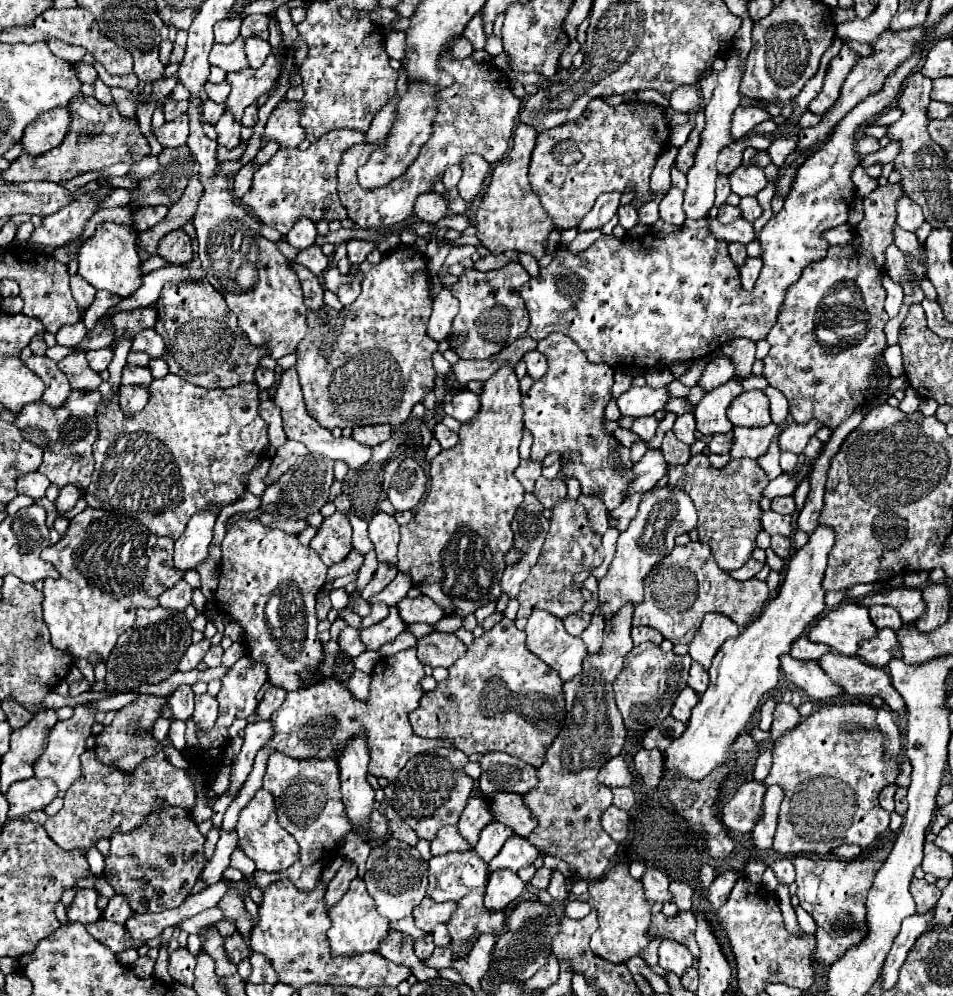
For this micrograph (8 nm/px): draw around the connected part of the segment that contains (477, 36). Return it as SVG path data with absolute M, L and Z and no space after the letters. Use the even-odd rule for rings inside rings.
M474 16L468 22L468 28L464 30L464 38L470 40L474 50L484 50L484 46L486 46L486 34L482 30L482 18L480 16Z

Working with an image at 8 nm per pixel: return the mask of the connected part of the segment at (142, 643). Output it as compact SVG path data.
M162 606L156 608L138 608L136 612L136 622L132 628L128 628L112 654L108 656L108 674L106 674L106 688L116 690L116 692L126 692L134 686L140 684L158 684L172 676L176 672L176 664L180 662L182 654L192 642L192 626L184 612L176 610L166 610Z

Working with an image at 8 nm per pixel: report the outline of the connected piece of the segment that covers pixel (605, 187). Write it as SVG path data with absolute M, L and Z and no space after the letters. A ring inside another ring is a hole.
M596 98L572 124L538 134L528 178L556 228L566 230L580 224L602 192L624 192L628 184L634 184L636 198L646 200L648 178L660 152L668 148L668 140L670 128L662 106L638 100L608 106Z

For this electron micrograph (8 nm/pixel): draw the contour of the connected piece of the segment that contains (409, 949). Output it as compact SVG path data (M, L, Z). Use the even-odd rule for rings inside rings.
M390 930L388 936L380 942L380 948L376 950L376 954L380 954L382 958L394 962L394 964L402 964L414 970L414 976L418 980L434 980L440 978L438 970L432 968L424 968L424 964L416 958L414 952L414 940L398 930Z

